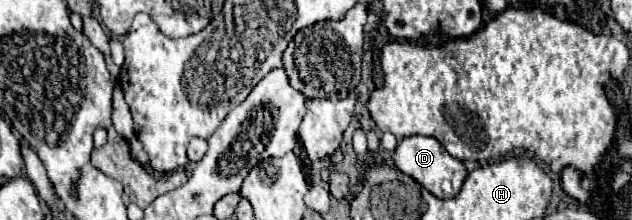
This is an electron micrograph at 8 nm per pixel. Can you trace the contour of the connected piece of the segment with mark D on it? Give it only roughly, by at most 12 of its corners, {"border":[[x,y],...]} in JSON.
{"border":[[404,138],[398,170],[440,199],[458,196],[468,174],[436,138]]}

